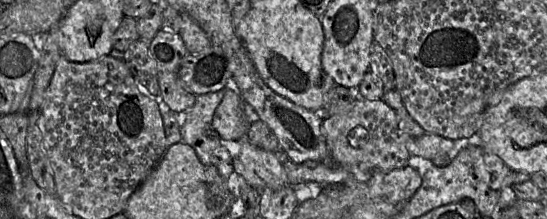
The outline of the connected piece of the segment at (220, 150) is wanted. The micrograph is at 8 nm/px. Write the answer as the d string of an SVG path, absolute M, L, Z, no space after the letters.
M232 80L224 89L196 96L194 105L180 115L181 142L192 147L203 164L215 167L224 180L233 173L233 160L211 123L226 89L235 89Z

